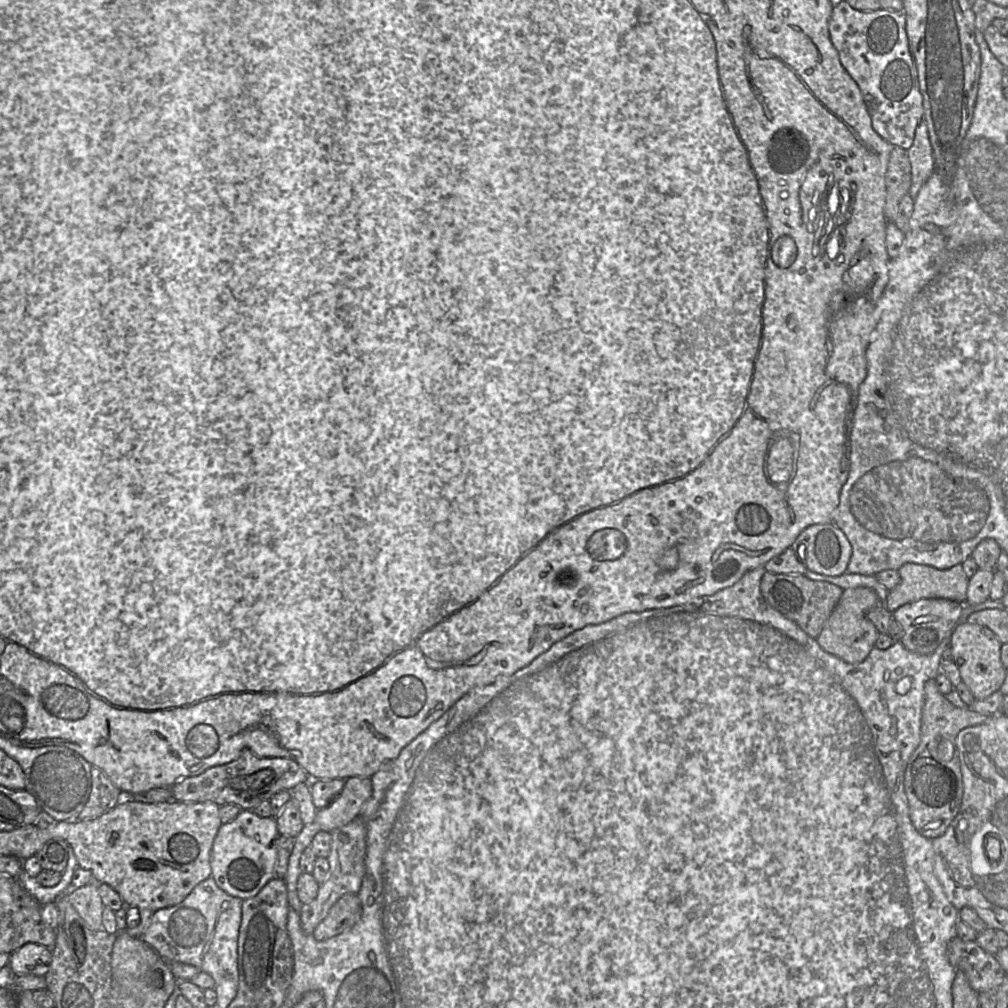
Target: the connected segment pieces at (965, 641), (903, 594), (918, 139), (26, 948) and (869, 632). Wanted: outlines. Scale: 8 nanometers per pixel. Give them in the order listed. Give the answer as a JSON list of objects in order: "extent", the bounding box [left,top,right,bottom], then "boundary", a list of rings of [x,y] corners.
[{"extent":[949,622,1007,700],"boundary":[[[968,622],[957,624],[951,633],[949,646],[961,679],[976,700],[983,700],[1000,689],[1007,669],[1001,662],[1002,643],[989,628]]]},{"extent":[884,563,969,613],"boundary":[[[906,563],[898,570],[900,583],[888,591],[884,607],[893,613],[900,606],[921,599],[939,598],[958,603],[966,602],[969,579],[963,571],[962,565],[957,564],[949,569],[939,570],[927,565]]]},{"extent":[907,121,935,199],"boundary":[[[926,121],[920,122],[912,146],[907,149],[911,163],[912,183],[909,194],[913,199],[935,171],[932,146]]]},{"extent":[9,943,51,976],"boundary":[[[26,943],[11,953],[9,963],[14,976],[45,976],[51,962],[51,950],[41,944]]]},{"extent":[815,588,881,664],"boundary":[[[871,588],[844,589],[837,605],[815,640],[823,650],[846,663],[859,664],[863,662],[872,648],[875,647],[879,635],[878,630],[868,619],[867,614],[880,604],[881,601],[878,595]]]}]

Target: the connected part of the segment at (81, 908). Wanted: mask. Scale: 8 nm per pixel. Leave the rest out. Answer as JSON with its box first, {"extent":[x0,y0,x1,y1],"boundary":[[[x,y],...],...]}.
{"extent":[65,883,104,930],"boundary":[[[90,883],[79,887],[70,888],[65,895],[79,916],[92,930],[102,928],[102,911],[104,905],[98,892],[98,883]]]}

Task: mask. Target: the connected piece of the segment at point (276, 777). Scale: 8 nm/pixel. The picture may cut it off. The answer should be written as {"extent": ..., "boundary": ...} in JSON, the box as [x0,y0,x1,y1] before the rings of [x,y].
{"extent":[170,749,308,810],"boundary":[[[244,749],[235,760],[210,767],[197,776],[182,778],[170,788],[172,800],[195,803],[212,801],[218,806],[235,804],[243,810],[250,810],[263,801],[269,801],[274,794],[290,791],[308,781],[307,773],[295,761],[287,758],[260,758]]]}

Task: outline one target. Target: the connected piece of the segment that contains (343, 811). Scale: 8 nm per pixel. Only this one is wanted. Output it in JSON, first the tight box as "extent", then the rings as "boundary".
{"extent":[314,777,372,833],"boundary":[[[350,777],[344,780],[341,792],[330,804],[323,809],[316,811],[314,822],[319,824],[321,831],[331,833],[333,830],[342,827],[359,817],[364,804],[372,795],[372,783],[369,777]]]}

